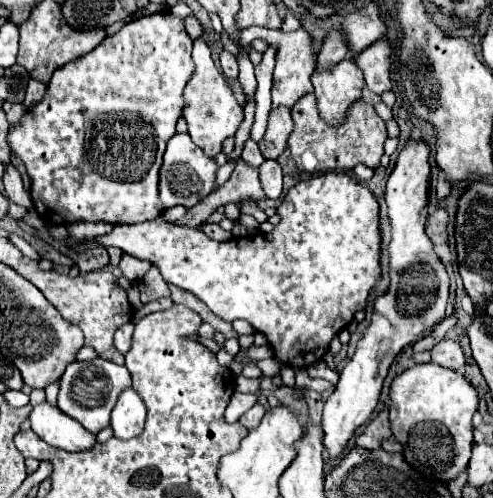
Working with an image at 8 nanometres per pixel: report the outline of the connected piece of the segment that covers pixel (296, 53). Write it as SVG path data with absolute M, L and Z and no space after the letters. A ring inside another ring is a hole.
M247 27L247 29L239 31L239 37L237 37L237 41L241 45L249 45L255 39L263 39L271 47L277 49L277 65L275 65L275 73L273 73L273 91L271 91L273 109L279 105L285 105L291 109L297 99L311 93L311 73L315 69L317 55L319 55L319 51L313 45L313 37L309 37L309 33L305 33L305 29L299 29L295 33L285 33L283 29L271 31L271 29L263 29L263 27Z

